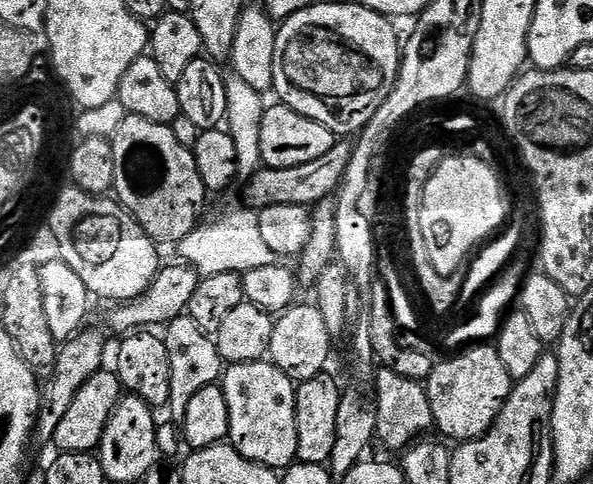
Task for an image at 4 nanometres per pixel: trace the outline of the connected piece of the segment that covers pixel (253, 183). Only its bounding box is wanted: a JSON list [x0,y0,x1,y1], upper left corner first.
[244,141,353,209]

